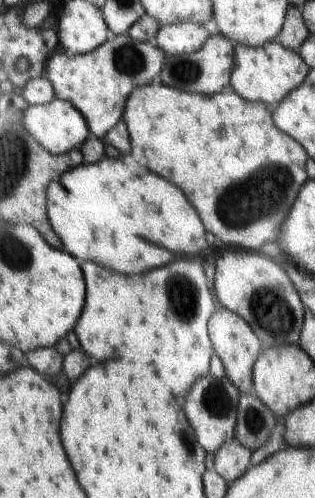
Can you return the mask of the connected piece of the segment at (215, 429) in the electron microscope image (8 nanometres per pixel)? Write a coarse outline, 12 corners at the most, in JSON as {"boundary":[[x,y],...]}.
{"boundary":[[225,374],[193,383],[183,404],[197,442],[234,439],[239,390]]}

